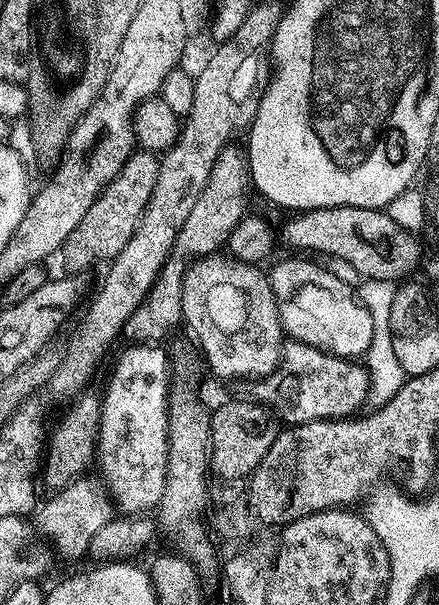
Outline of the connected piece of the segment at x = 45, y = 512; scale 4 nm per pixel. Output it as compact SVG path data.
M88 478L75 479L73 483L59 488L45 503L43 500L35 512L35 526L51 540L59 554L61 551L64 555L87 556L90 541L94 541L94 533L98 533L102 525L114 518L114 503L110 498L109 488L99 478Z

